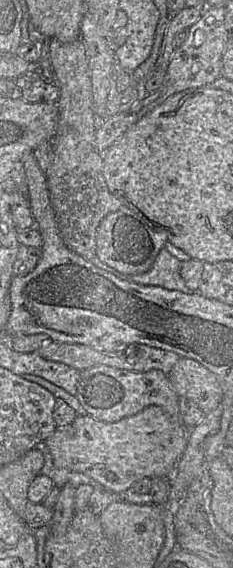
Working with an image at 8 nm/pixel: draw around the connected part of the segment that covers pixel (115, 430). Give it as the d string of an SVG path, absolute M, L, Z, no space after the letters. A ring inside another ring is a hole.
M151 405L116 422L104 422L88 414L78 416L72 424L57 427L44 443L59 468L85 474L107 490L123 494L145 477L153 479L174 474L188 443L189 429L192 428L186 428L182 422L174 421L160 406Z

